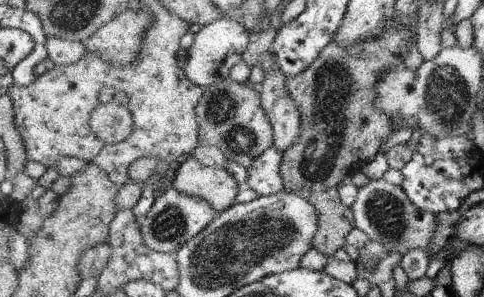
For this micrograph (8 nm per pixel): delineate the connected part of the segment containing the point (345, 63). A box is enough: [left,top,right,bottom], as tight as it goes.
[279,18,417,258]

